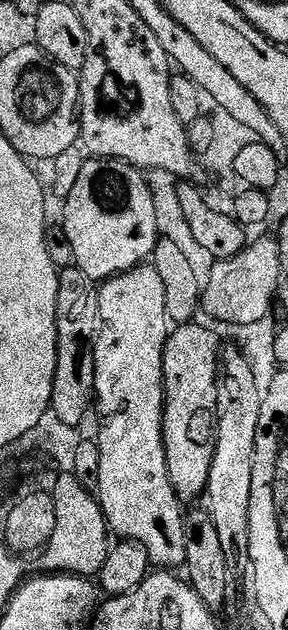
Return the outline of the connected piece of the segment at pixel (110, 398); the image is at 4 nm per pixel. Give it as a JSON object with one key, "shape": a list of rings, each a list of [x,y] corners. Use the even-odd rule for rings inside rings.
{"shape":[[[151,265],[132,267],[131,270],[117,275],[114,279],[104,280],[100,284],[97,297],[99,305],[99,317],[101,322],[97,329],[97,344],[95,345],[95,411],[105,418],[105,424],[101,427],[101,432],[95,436],[95,442],[99,449],[99,485],[95,492],[95,498],[101,504],[101,511],[105,515],[105,521],[109,524],[109,530],[114,536],[125,541],[132,541],[143,545],[149,554],[149,562],[157,569],[177,569],[184,564],[187,557],[187,537],[185,536],[185,515],[181,507],[183,501],[177,495],[177,489],[173,486],[173,478],[169,475],[169,456],[163,437],[163,417],[165,416],[165,374],[163,373],[163,353],[165,343],[171,334],[171,320],[165,308],[165,292],[163,281],[159,273]]]}

